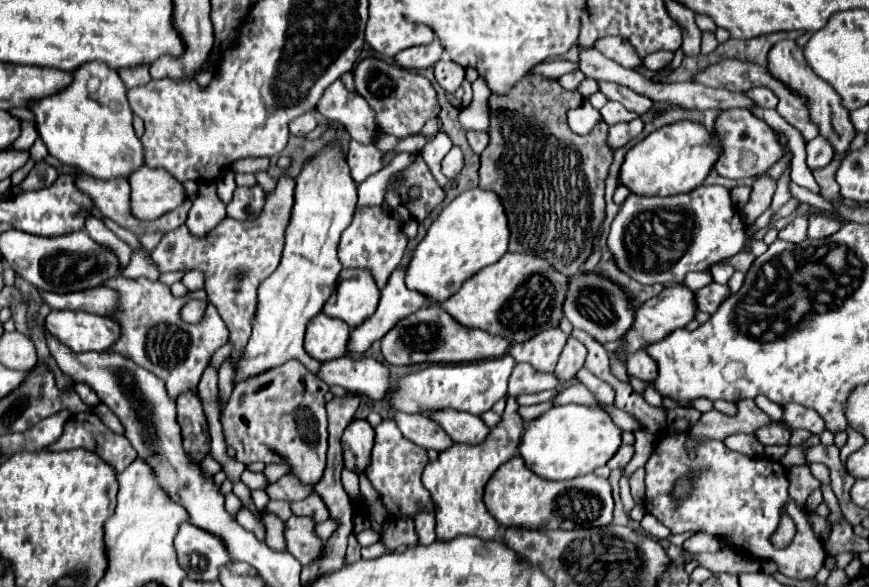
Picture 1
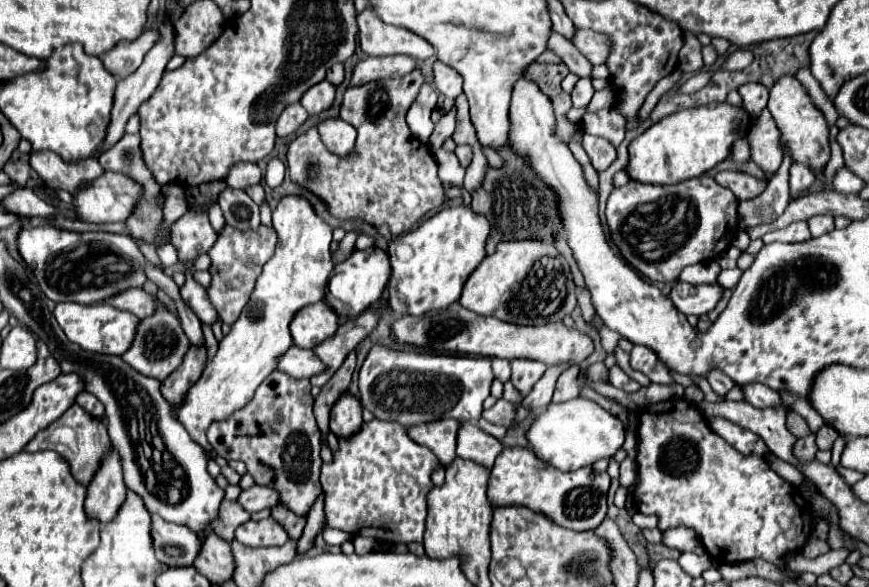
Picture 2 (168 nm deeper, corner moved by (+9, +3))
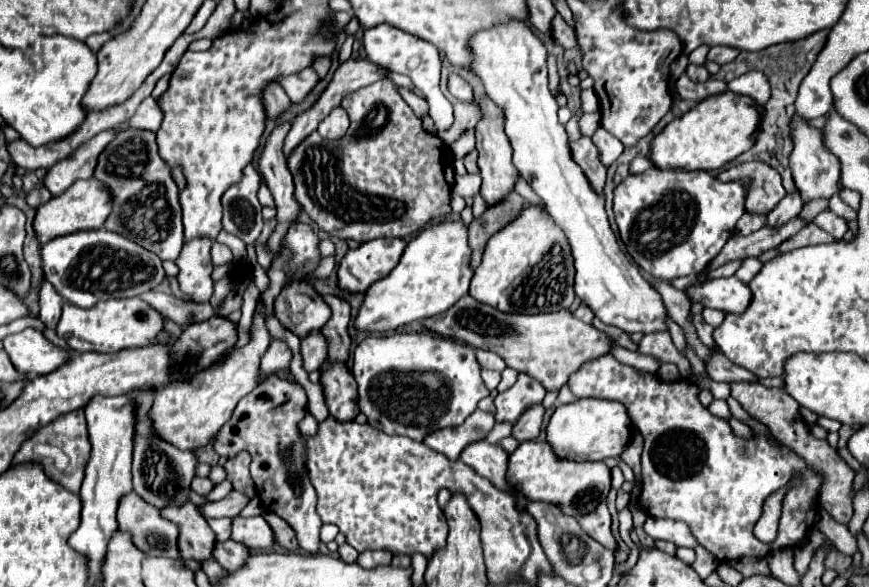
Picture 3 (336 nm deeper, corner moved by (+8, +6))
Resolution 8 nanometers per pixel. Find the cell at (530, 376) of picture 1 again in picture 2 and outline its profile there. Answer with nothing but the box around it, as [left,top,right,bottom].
[492,359,510,383]

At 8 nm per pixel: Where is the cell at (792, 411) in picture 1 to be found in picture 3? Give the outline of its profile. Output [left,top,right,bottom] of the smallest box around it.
[705,346,759,384]

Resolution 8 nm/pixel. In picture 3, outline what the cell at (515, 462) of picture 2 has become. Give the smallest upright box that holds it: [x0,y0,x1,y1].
[507,442,611,518]

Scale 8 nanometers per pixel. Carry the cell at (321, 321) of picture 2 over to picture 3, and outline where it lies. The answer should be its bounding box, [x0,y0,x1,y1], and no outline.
[275,282,331,338]

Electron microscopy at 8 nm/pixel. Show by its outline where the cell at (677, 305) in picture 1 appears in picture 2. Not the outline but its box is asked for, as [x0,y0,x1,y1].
[670,281,724,315]

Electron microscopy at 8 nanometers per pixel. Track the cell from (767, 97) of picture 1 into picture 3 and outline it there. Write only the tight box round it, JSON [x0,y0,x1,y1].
[727,70,771,106]

